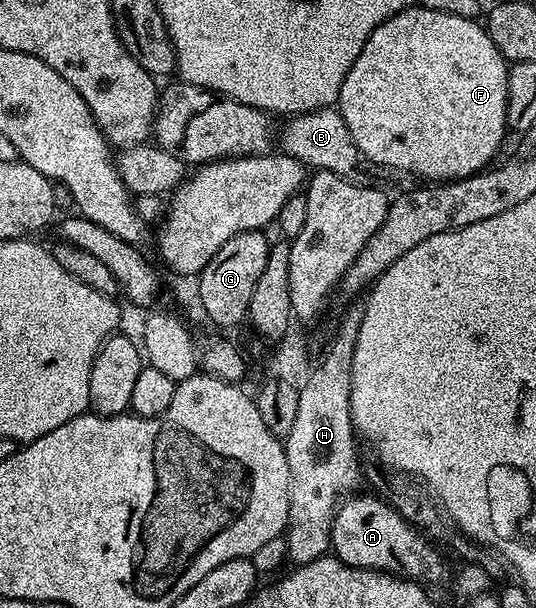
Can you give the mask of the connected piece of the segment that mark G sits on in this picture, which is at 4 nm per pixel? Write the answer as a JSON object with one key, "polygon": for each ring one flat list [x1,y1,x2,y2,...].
{"polygon":[[263,230,243,231,230,237,230,241,226,241,226,245,222,245,222,249,218,249,214,257,210,257,198,276,198,302,206,309,209,323,225,329,224,327,232,327,235,323,245,322,254,287,265,272,268,248]]}

